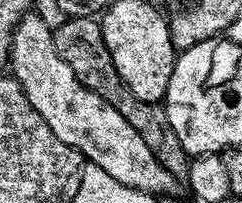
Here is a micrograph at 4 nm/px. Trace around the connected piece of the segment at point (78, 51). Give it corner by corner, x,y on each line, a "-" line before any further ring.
67,17
66,22
53,32
56,52
60,52
62,59
68,63
68,68
76,72
76,80
80,80
84,88
96,92
100,100
108,100
108,104
112,104
112,108
116,108
116,112
120,112
120,116
124,116
124,120
128,120
128,124
136,128
136,133
143,138
144,144
148,144
148,149
156,156
156,160
160,160
160,164
164,164
164,168
168,168
174,178
185,179
190,171
190,158
184,152
184,144
180,144
180,139
176,137
172,124
168,124
165,105
140,100
140,96
136,96
136,92
132,92
132,88
128,88
124,80
120,80
120,72
116,72
116,64
112,64
108,44
104,44
101,21
97,17

